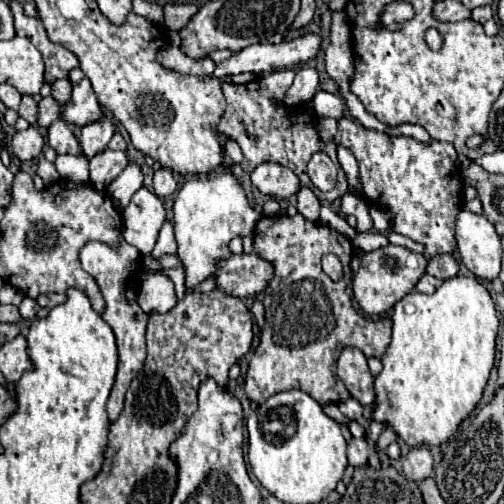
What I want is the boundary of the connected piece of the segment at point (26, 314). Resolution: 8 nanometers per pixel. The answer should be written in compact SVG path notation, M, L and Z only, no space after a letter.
M23 298L23 302L19 304L19 314L21 314L21 318L25 318L25 320L33 320L35 318L35 314L37 314L37 310L39 310L39 304L33 300L33 298Z

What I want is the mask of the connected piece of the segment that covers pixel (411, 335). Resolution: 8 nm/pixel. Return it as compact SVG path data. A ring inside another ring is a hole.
M455 276L441 284L435 294L409 292L393 308L393 340L381 358L383 370L375 378L375 408L373 420L389 424L395 434L409 446L441 446L459 424L475 410L489 380L495 362L495 338L499 318L495 304L485 286L475 276Z

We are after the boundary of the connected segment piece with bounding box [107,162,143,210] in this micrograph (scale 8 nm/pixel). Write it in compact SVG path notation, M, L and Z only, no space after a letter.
M127 164L127 168L123 170L123 174L119 174L107 188L107 194L111 196L111 200L115 202L117 210L123 210L129 202L131 196L143 186L143 174L141 174L141 166L139 164Z

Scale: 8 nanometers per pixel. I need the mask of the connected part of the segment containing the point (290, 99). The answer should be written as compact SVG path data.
M303 64L295 74L291 90L287 90L287 98L285 98L287 106L299 106L299 102L311 100L315 96L317 86L319 86L317 70L311 64Z

